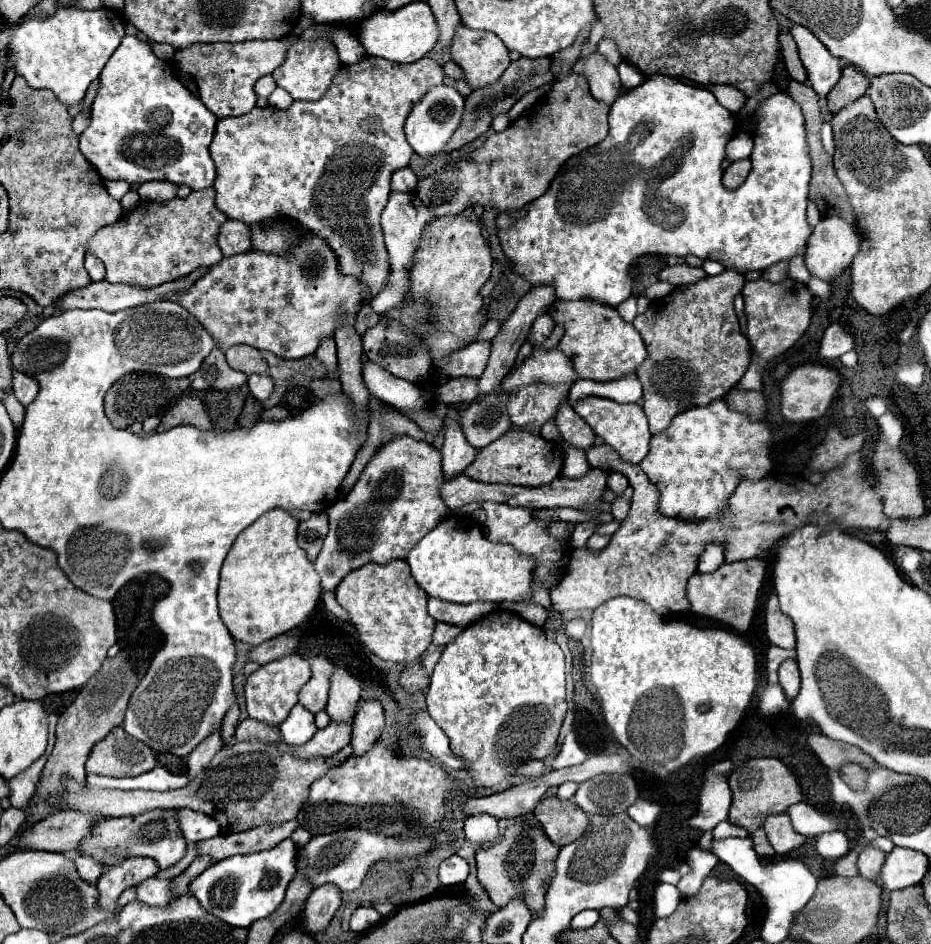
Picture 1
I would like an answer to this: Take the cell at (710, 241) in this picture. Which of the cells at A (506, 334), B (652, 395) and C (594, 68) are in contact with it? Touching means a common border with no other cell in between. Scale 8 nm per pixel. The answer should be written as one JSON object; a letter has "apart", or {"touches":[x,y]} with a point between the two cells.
{"A":{"touches":[547,285]},"B":{"touches":[734,270]},"C":{"touches":[615,99]}}

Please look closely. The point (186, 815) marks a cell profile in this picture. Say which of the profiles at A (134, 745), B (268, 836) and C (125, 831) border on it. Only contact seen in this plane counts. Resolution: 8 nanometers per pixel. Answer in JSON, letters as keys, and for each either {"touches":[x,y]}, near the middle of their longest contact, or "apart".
{"A":"apart","B":{"touches":[208,838]},"C":{"touches":[179,827]}}

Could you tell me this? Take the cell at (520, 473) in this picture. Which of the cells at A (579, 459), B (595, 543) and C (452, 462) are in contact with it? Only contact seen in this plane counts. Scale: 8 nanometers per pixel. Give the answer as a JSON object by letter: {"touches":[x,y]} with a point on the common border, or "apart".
{"A":{"touches":[563,460]},"B":"apart","C":{"touches":[472,462]}}

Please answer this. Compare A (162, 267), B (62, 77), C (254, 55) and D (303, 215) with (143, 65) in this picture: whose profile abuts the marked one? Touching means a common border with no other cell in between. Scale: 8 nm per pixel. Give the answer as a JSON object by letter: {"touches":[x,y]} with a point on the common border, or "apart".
{"A":{"touches":[202,189]},"B":{"touches":[110,56]},"C":{"touches":[202,101]},"D":{"touches":[211,155]}}

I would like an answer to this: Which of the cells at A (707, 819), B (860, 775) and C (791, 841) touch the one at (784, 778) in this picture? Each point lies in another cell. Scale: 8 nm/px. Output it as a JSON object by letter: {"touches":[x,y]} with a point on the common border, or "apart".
{"A":{"touches":[731,796]},"B":"apart","C":{"touches":[771,814]}}

